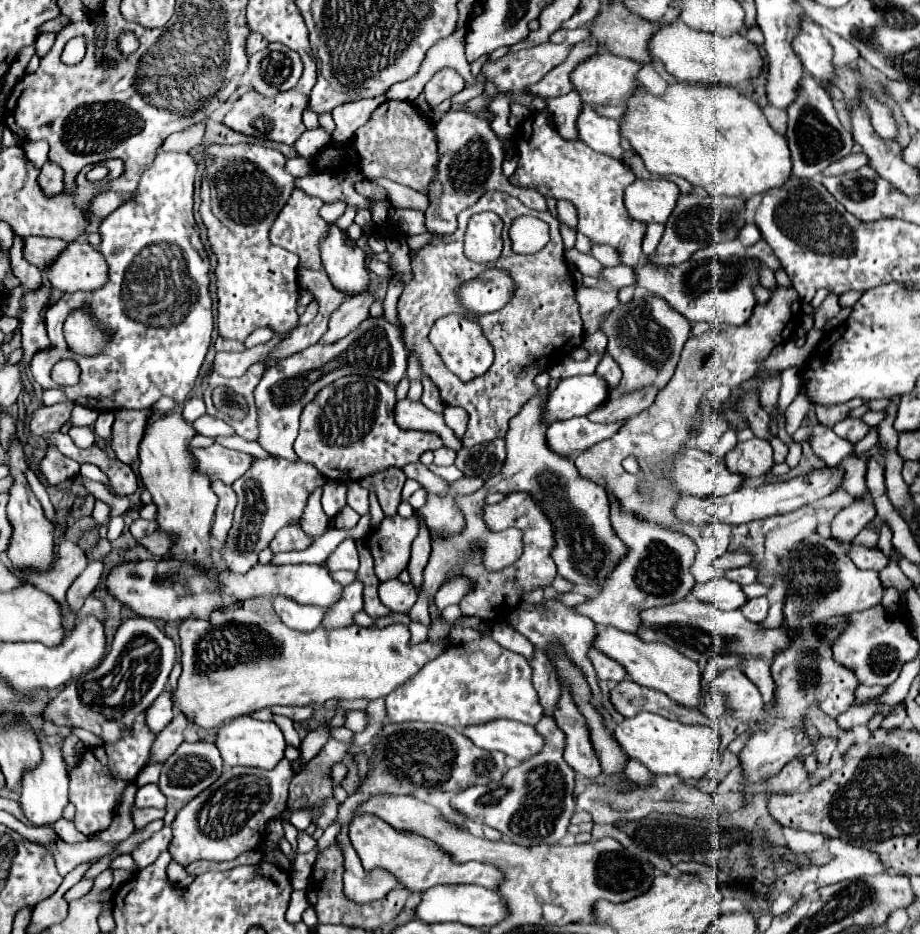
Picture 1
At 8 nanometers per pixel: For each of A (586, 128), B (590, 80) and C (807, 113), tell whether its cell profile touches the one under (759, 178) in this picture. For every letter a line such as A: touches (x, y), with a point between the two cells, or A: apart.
A: touches (619, 130)
B: touches (631, 95)
C: touches (789, 152)

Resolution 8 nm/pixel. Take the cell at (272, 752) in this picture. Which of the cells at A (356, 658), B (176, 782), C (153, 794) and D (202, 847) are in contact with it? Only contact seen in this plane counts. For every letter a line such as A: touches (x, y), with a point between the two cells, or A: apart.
A: touches (233, 719)
B: touches (220, 753)
C: apart
D: touches (256, 767)

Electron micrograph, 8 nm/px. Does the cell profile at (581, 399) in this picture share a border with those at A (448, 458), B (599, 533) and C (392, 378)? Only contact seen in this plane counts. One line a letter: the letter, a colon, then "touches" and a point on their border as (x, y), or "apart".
A: apart
B: touches (543, 406)
C: apart

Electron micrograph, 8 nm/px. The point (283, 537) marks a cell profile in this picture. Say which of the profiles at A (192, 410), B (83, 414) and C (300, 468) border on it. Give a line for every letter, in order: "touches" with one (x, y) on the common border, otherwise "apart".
A: apart
B: apart
C: touches (279, 529)

